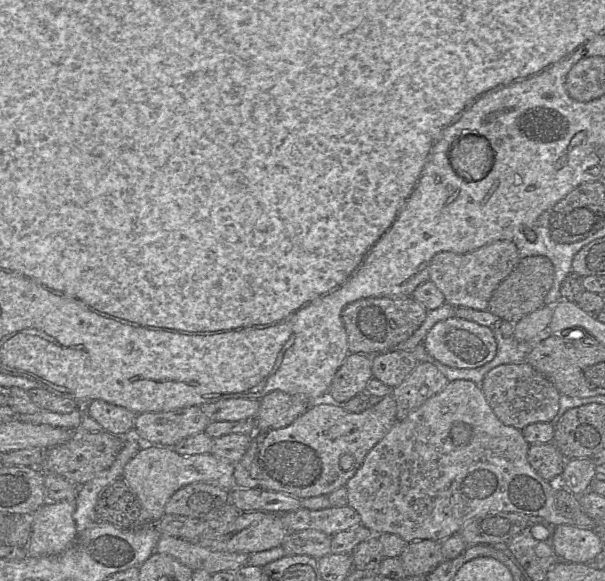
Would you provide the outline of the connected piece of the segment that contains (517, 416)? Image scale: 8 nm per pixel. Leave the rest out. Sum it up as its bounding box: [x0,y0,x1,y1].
[480,362,560,430]

